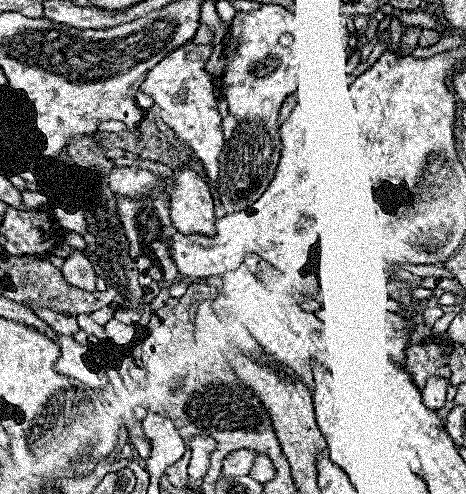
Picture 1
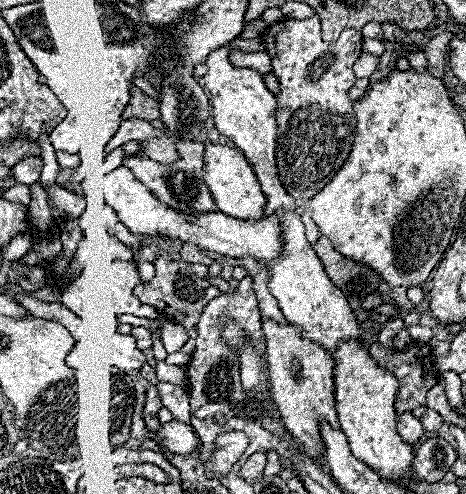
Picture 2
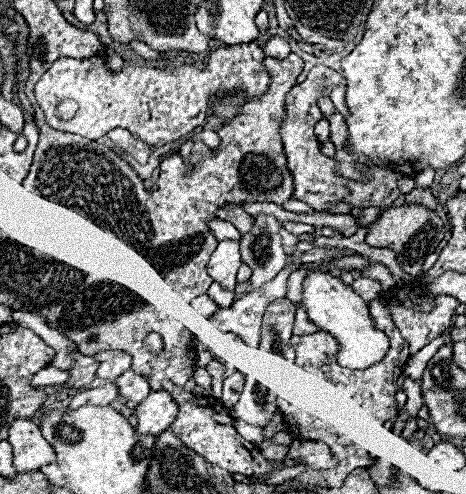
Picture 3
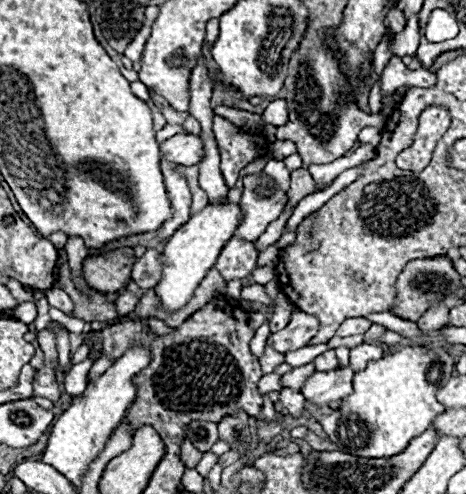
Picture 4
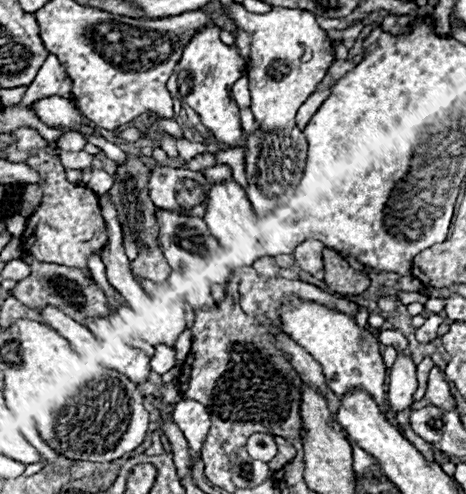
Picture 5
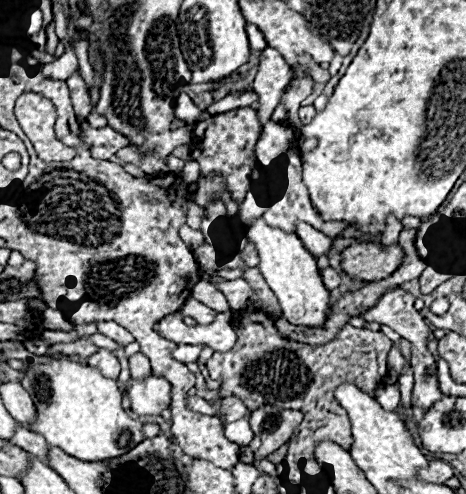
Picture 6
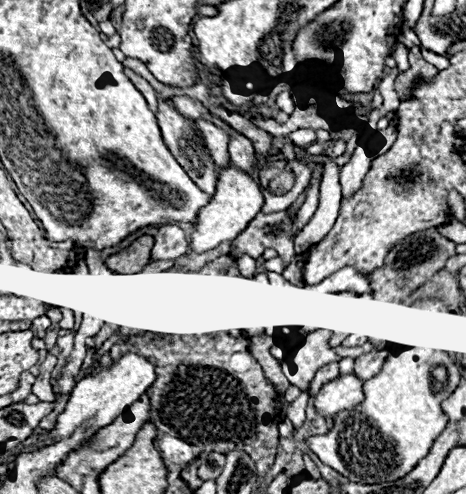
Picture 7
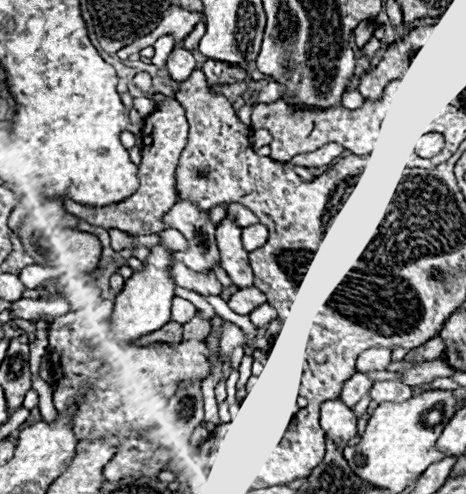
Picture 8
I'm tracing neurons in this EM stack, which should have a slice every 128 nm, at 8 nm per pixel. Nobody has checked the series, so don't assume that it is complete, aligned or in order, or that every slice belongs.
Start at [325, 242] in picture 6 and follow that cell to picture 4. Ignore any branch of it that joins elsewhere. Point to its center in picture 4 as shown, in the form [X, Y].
[179, 195]

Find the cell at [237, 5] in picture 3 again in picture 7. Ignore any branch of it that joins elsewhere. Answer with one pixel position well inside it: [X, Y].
[248, 48]

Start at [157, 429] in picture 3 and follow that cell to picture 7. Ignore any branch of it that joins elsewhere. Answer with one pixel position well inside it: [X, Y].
[345, 393]

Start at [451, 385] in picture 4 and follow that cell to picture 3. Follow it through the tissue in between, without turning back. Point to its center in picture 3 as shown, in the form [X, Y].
[31, 453]

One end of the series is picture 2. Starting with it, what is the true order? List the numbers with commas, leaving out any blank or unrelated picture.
2, 1, 5, 7, 4, 6, 8, 3

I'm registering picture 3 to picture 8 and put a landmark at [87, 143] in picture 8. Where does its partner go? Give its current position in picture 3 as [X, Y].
[368, 136]

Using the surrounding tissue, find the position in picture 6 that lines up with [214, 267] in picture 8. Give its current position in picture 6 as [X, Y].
[241, 268]

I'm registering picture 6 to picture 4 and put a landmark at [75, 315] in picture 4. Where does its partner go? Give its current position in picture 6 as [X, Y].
[390, 315]

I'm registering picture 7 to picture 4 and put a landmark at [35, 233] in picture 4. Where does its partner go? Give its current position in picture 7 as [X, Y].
[48, 227]

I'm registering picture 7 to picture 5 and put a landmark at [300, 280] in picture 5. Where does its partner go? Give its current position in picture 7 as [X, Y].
[180, 258]

